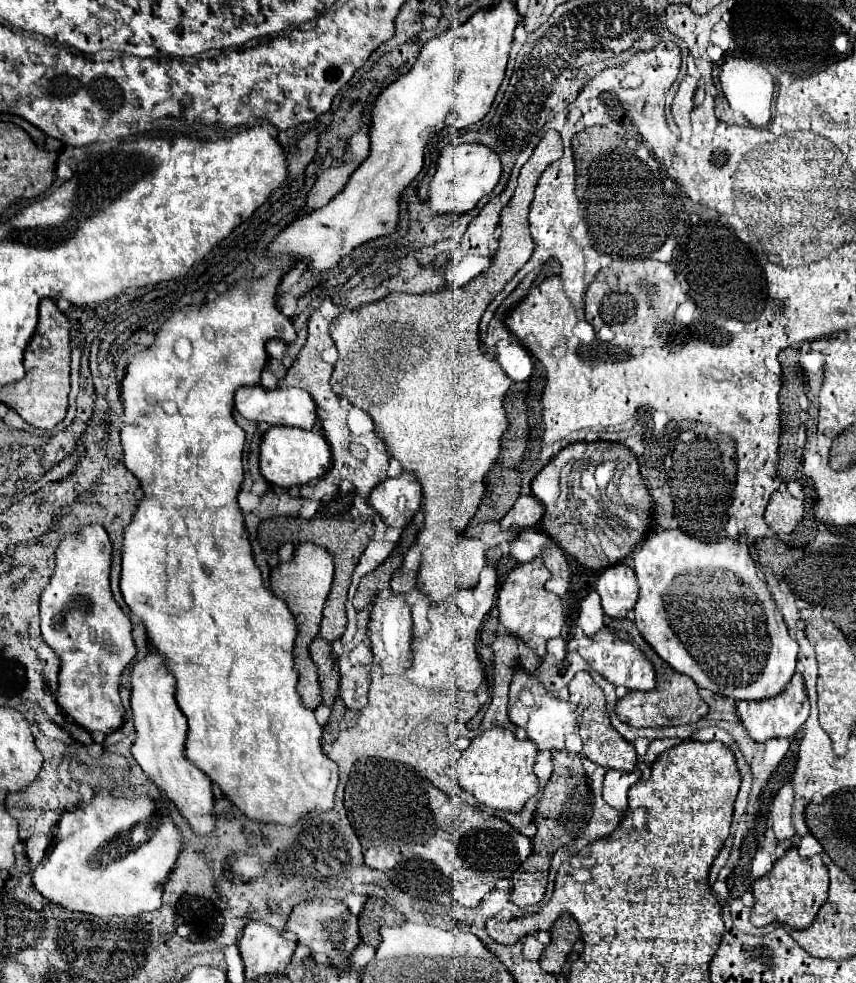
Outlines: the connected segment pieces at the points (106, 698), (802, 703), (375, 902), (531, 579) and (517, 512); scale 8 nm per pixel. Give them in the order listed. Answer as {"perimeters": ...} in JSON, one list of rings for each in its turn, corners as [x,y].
{"perimeters":[[[[101,525],[83,527],[83,531],[65,537],[57,549],[57,565],[55,565],[53,577],[49,585],[45,587],[45,591],[41,593],[41,633],[43,633],[45,643],[61,659],[57,703],[81,727],[85,727],[91,733],[101,731],[105,735],[111,733],[111,729],[119,729],[123,725],[123,705],[119,699],[119,677],[123,669],[135,657],[131,619],[129,615],[121,611],[109,587],[111,553],[113,553],[113,545],[109,541],[107,531]]],[[[795,673],[793,679],[785,685],[785,689],[775,697],[759,699],[759,701],[737,701],[735,705],[743,721],[743,727],[747,729],[749,737],[757,743],[765,743],[767,739],[773,737],[793,737],[809,717],[809,699],[805,695],[801,673]]],[[[369,897],[361,915],[359,915],[359,931],[361,941],[367,945],[377,947],[379,945],[379,927],[383,925],[401,925],[405,917],[391,909],[385,901]]],[[[533,559],[529,563],[521,563],[515,567],[507,579],[501,583],[497,593],[497,611],[499,623],[517,639],[521,639],[527,647],[531,647],[541,659],[545,657],[545,645],[549,639],[559,637],[565,625],[565,609],[561,597],[545,591],[545,583],[549,579],[549,571],[543,567],[541,559]]],[[[525,495],[515,501],[511,511],[499,521],[499,525],[503,529],[509,529],[511,525],[535,527],[541,517],[543,517],[543,503],[539,503],[533,495]]]]}

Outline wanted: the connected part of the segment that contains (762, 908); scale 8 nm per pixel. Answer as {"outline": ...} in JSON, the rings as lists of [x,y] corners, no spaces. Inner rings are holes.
{"outline":[[[791,847],[781,859],[773,863],[773,869],[753,883],[755,905],[751,909],[751,923],[755,927],[765,927],[769,923],[789,925],[791,929],[807,929],[821,905],[827,899],[829,875],[821,857],[815,855],[811,859],[801,859],[795,847]]]}

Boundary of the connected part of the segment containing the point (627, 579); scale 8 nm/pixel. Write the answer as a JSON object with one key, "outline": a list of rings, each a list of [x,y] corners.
{"outline":[[[627,563],[607,567],[597,581],[597,593],[601,597],[605,615],[613,619],[625,619],[627,613],[635,607],[639,595],[633,567]]]}

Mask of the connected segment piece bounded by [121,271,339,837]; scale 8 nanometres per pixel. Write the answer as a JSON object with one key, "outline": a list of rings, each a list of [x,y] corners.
{"outline":[[[271,271],[263,279],[241,279],[233,289],[219,295],[215,301],[197,305],[197,307],[185,307],[181,311],[175,311],[171,319],[167,319],[157,337],[155,343],[145,349],[143,353],[137,353],[129,359],[127,375],[121,381],[121,401],[123,401],[123,427],[121,427],[121,443],[125,451],[125,467],[141,481],[141,487],[145,491],[145,497],[141,499],[135,517],[131,525],[127,525],[127,531],[123,535],[123,571],[121,571],[121,593],[131,607],[133,615],[137,615],[145,629],[151,645],[165,657],[161,657],[153,647],[145,655],[145,659],[137,661],[131,669],[131,709],[135,717],[135,733],[137,739],[131,745],[131,755],[141,765],[143,773],[165,793],[169,801],[177,807],[177,811],[185,817],[191,831],[199,837],[205,837],[213,831],[213,791],[211,781],[219,785],[219,789],[239,807],[239,811],[253,819],[255,823],[279,823],[279,825],[295,825],[303,815],[313,811],[329,811],[333,809],[335,789],[339,783],[337,763],[331,761],[321,751],[321,727],[315,721],[313,711],[305,709],[299,693],[295,689],[297,685],[297,671],[293,669],[293,641],[297,633],[295,619],[291,611],[287,609],[285,601],[275,597],[269,589],[263,587],[261,571],[253,561],[251,543],[245,533],[245,527],[241,523],[241,509],[237,505],[237,493],[243,485],[243,445],[245,445],[245,431],[235,423],[233,419],[233,395],[243,385],[257,385],[259,375],[263,367],[267,365],[267,351],[265,343],[269,339],[289,339],[289,343],[295,339],[295,329],[291,319],[287,319],[277,307],[275,307],[275,293],[281,281],[279,271]]]}

